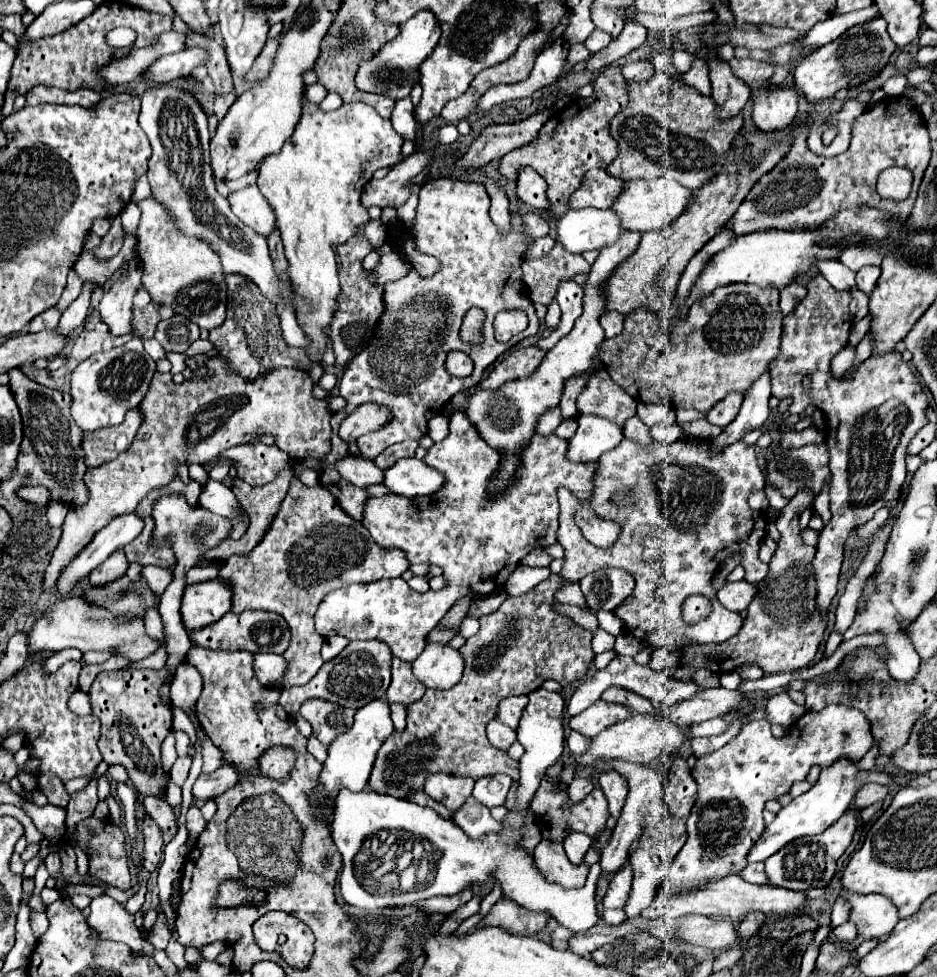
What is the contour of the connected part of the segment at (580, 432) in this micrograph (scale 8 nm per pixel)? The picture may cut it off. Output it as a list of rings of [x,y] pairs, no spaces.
[[[580,416],[578,430],[568,440],[566,456],[572,462],[594,462],[622,440],[622,428],[598,416]]]

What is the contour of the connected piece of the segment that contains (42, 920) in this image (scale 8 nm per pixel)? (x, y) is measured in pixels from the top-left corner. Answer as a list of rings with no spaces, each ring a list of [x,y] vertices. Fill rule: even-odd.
[[[36,912],[30,922],[32,922],[32,932],[34,932],[34,936],[36,936],[36,938],[44,936],[44,932],[48,930],[48,918],[46,918],[46,914],[44,914],[44,912]]]

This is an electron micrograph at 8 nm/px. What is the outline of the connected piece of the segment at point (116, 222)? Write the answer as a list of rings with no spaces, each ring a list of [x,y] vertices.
[[[116,216],[116,218],[112,220],[110,232],[102,238],[100,246],[94,248],[92,254],[94,254],[98,260],[110,260],[112,256],[116,256],[116,254],[120,252],[122,242],[124,242],[124,232],[122,232],[122,226],[120,226],[120,218]]]

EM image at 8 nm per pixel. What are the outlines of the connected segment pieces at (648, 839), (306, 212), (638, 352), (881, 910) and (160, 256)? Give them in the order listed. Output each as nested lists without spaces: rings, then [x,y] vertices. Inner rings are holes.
[[[642,832],[640,848],[630,856],[634,880],[632,880],[632,890],[628,894],[626,906],[622,908],[628,918],[640,916],[640,912],[652,904],[658,892],[658,884],[666,878],[668,866],[664,866],[662,860],[658,858],[656,842],[658,842],[656,838]]]
[[[306,100],[302,118],[282,152],[260,162],[258,188],[274,208],[276,226],[282,232],[288,278],[298,294],[296,318],[312,340],[312,346],[306,348],[312,362],[320,362],[326,346],[324,330],[330,328],[340,292],[336,246],[352,238],[356,228],[370,220],[360,204],[362,188],[378,168],[392,168],[400,162],[402,142],[390,120],[382,118],[370,104],[350,102],[334,112],[324,112]]]
[[[726,284],[724,288],[716,288],[716,292],[700,298],[698,304],[692,304],[688,316],[672,320],[672,334],[668,336],[660,328],[660,314],[644,312],[644,308],[640,308],[640,312],[628,316],[624,330],[618,336],[606,338],[604,344],[600,344],[600,360],[612,380],[636,400],[658,398],[640,402],[664,404],[672,410],[696,408],[706,414],[728,392],[744,394],[778,356],[782,332],[782,312],[778,308],[778,300],[780,290],[776,288],[756,288],[756,284]]]
[[[842,888],[838,892],[838,898],[844,898],[852,906],[850,922],[856,924],[858,934],[866,940],[890,936],[900,920],[898,910],[894,908],[892,900],[888,900],[886,896],[858,894],[850,892],[848,888]]]
[[[144,198],[136,202],[136,206],[142,212],[136,238],[138,238],[138,258],[144,264],[144,276],[142,286],[150,292],[154,302],[170,304],[174,312],[190,318],[204,330],[218,328],[226,318],[226,280],[220,258],[204,240],[196,236],[184,236],[172,224],[172,216],[168,216],[168,210],[164,210],[162,204],[156,204],[152,198]]]

